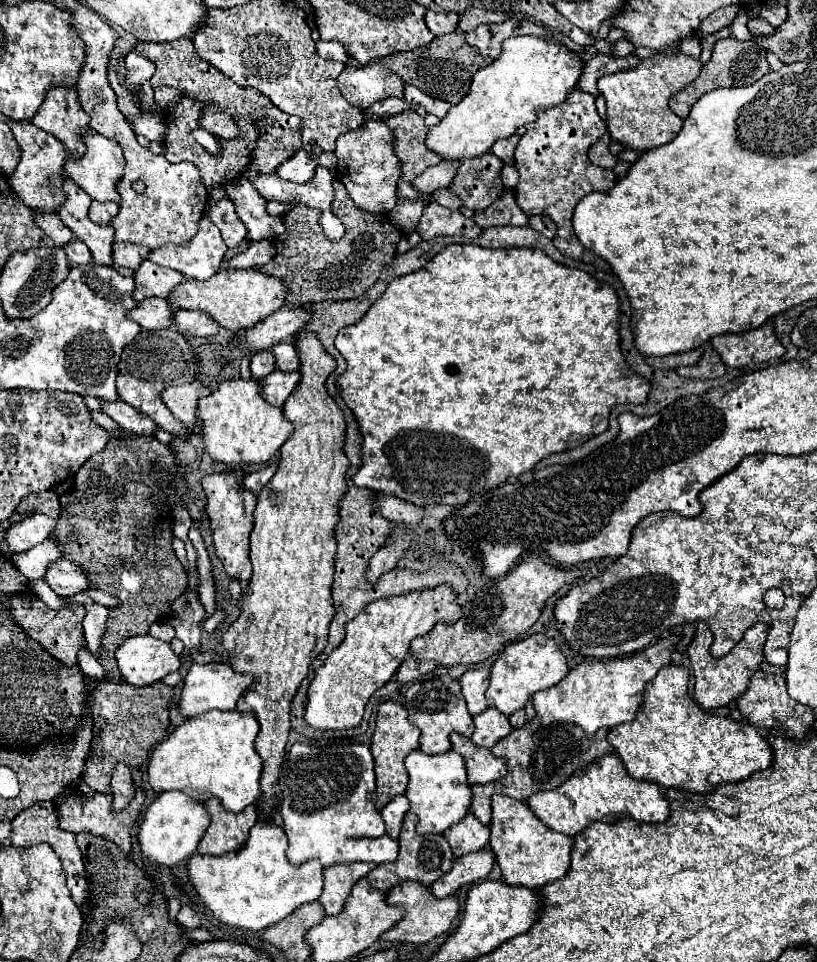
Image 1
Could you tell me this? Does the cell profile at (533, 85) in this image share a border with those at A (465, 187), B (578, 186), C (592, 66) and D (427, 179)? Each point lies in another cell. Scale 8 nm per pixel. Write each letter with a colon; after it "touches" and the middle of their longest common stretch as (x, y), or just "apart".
A: touches (475, 156)
B: touches (549, 107)
C: touches (581, 72)
D: touches (451, 160)

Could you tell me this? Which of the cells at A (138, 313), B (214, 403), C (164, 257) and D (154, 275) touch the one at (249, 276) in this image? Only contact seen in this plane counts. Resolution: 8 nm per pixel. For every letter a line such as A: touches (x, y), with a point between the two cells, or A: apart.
A: touches (169, 304)
B: apart
C: touches (203, 280)
D: touches (175, 286)

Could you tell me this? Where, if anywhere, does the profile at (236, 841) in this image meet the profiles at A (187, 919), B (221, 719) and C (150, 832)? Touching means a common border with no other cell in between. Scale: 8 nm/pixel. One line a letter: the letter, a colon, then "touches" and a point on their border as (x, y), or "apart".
A: apart
B: touches (225, 808)
C: touches (208, 825)

